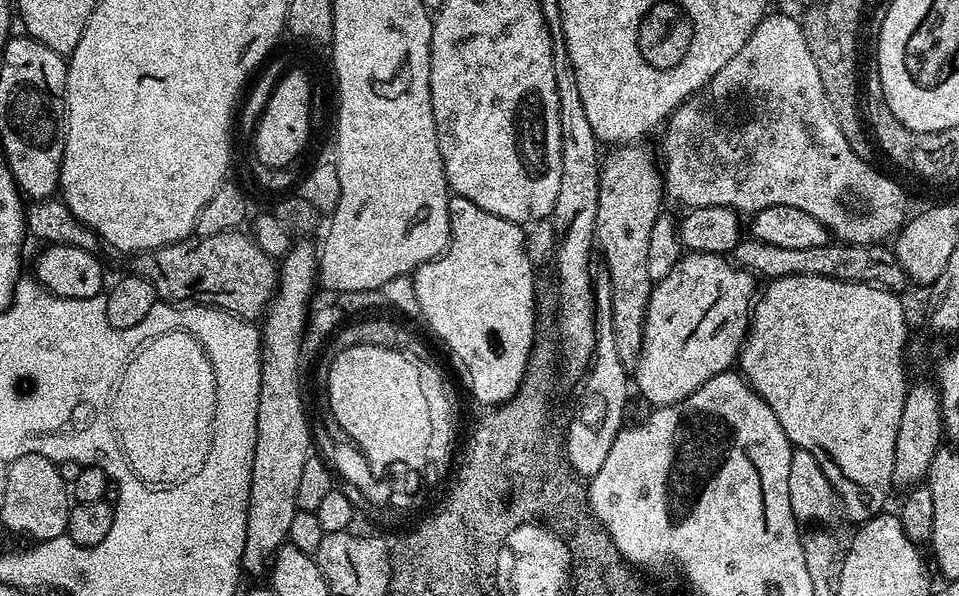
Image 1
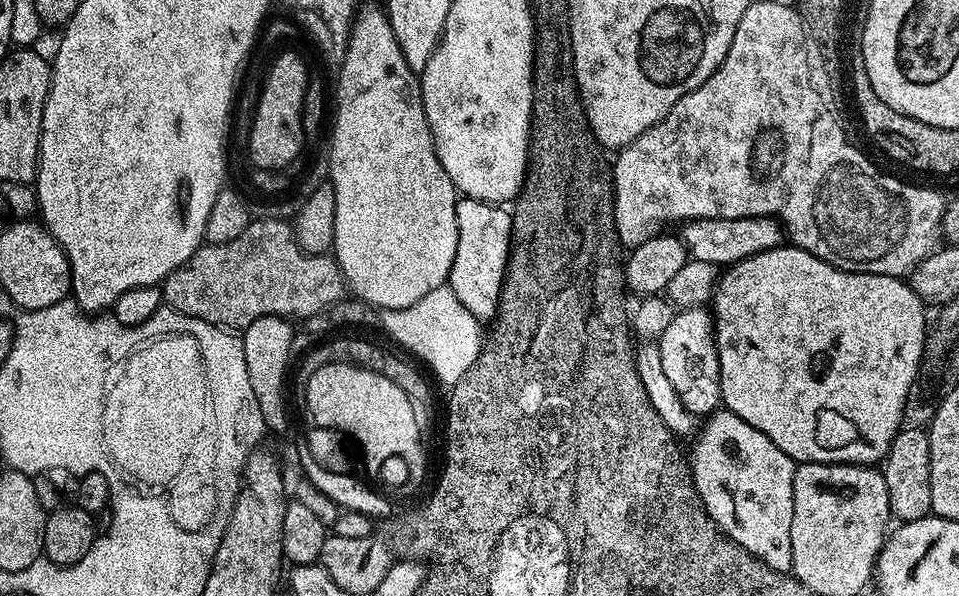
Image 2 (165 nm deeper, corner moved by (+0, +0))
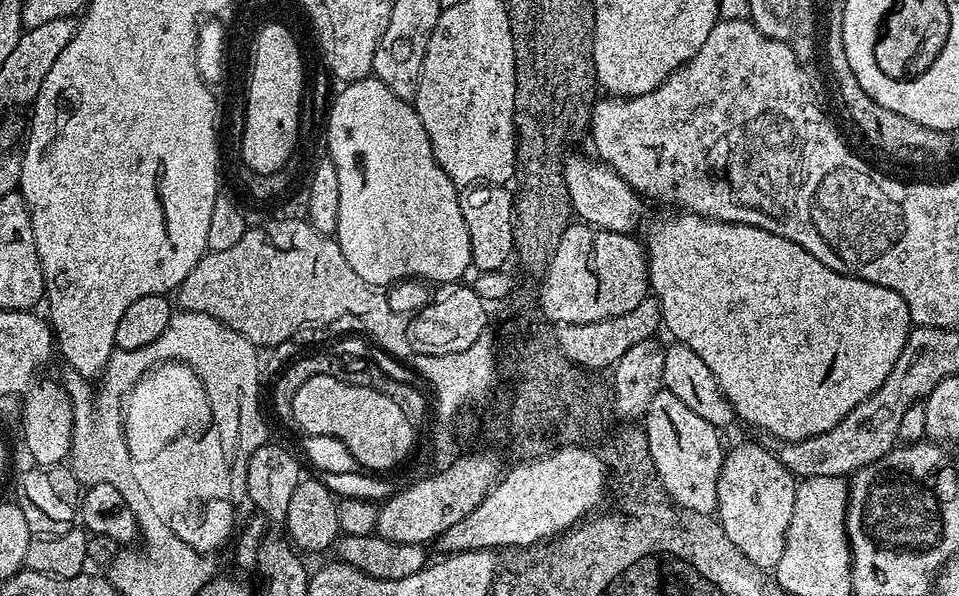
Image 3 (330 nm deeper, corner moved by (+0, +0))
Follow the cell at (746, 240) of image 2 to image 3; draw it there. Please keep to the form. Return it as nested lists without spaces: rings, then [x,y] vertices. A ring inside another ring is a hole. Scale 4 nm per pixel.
[[[588,156],[564,157],[564,181],[570,194],[572,211],[583,223],[601,232],[635,233],[644,220],[645,197],[635,192],[613,168],[599,158]]]

